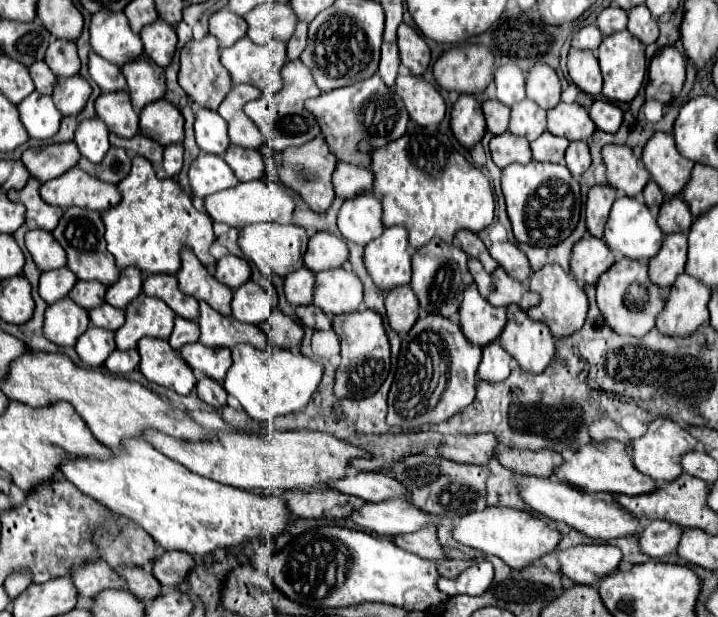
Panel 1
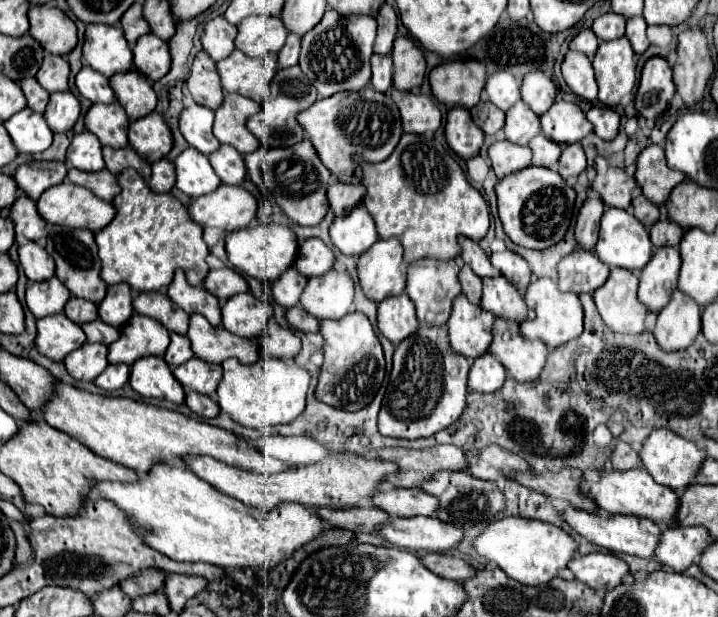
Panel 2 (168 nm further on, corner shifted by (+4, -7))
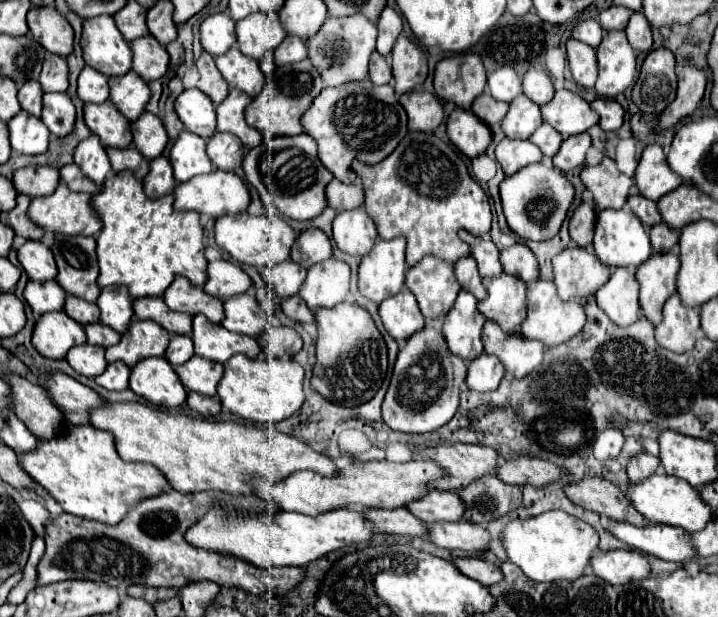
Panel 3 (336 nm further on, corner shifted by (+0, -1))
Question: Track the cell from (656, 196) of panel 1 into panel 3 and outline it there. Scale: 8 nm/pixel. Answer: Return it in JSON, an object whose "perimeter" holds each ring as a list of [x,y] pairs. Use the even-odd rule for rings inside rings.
{"perimeter":[[[630,196],[628,198],[628,208],[640,218],[640,222],[644,226],[654,226],[654,224],[660,224],[662,222],[662,216],[660,216],[660,210],[656,206],[656,202],[644,198],[644,196]]]}

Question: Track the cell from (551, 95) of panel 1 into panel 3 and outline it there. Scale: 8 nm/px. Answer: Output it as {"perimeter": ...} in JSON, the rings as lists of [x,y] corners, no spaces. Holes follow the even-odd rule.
{"perimeter":[[[530,68],[524,74],[524,84],[522,86],[524,86],[524,94],[540,106],[554,98],[554,84],[552,84],[548,72],[542,70],[542,68]]]}

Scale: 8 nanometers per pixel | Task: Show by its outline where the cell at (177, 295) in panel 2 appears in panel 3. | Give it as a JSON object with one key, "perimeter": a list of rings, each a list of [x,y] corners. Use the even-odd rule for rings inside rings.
{"perimeter":[[[176,276],[174,282],[164,292],[164,302],[174,312],[188,312],[188,314],[204,314],[210,322],[224,320],[224,306],[222,300],[216,296],[206,294],[202,288],[194,286],[188,278]]]}

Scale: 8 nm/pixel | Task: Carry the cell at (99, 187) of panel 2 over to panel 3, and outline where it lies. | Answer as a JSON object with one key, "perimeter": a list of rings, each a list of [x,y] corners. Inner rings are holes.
{"perimeter":[[[76,164],[62,166],[60,168],[60,176],[68,184],[68,188],[74,190],[74,192],[86,192],[86,194],[92,194],[94,196],[94,194],[98,194],[102,190],[100,184],[94,184],[90,178],[84,178],[82,170]]]}

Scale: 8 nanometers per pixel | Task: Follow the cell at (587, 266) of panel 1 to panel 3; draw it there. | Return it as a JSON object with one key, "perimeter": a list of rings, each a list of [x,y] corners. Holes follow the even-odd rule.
{"perimeter":[[[568,248],[560,252],[554,260],[554,282],[558,286],[558,296],[570,300],[572,296],[582,298],[594,294],[610,278],[610,268],[598,260],[598,256],[588,248]]]}

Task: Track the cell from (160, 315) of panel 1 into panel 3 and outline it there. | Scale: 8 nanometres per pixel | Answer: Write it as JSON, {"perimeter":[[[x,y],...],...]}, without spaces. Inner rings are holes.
{"perimeter":[[[134,320],[130,328],[122,334],[122,340],[110,348],[106,348],[106,360],[116,362],[122,360],[126,366],[134,366],[136,362],[150,356],[164,356],[168,348],[170,334],[164,332],[162,326],[148,320]]]}

